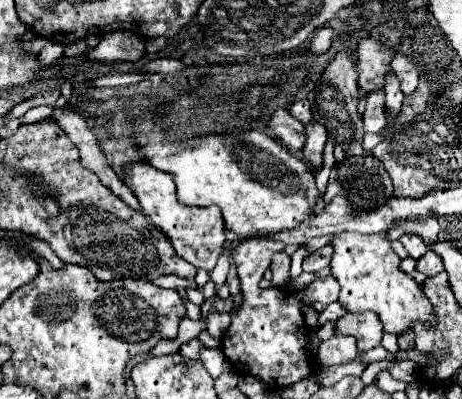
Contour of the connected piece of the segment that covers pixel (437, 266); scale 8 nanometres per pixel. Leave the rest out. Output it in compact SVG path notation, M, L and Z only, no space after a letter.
M427 251L427 253L417 261L417 271L421 271L421 273L427 275L427 277L439 275L439 273L443 271L443 261L441 261L433 251Z

